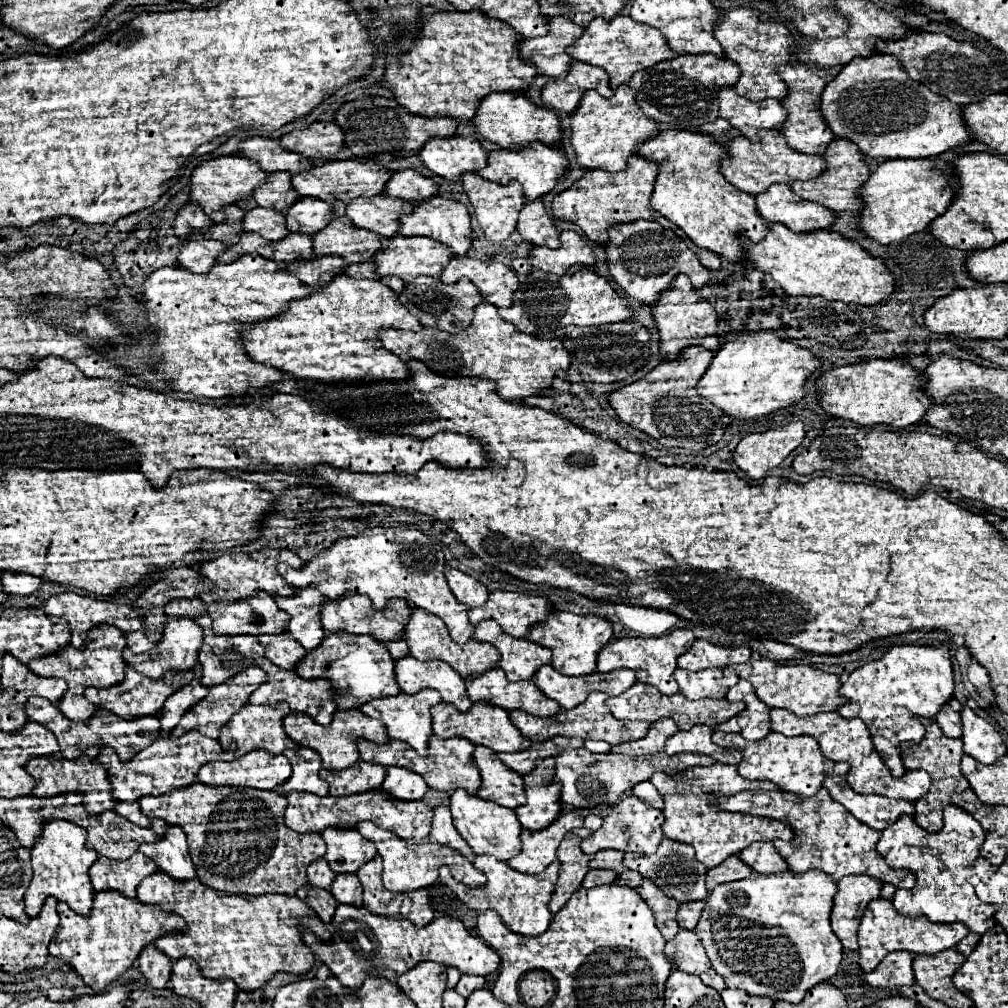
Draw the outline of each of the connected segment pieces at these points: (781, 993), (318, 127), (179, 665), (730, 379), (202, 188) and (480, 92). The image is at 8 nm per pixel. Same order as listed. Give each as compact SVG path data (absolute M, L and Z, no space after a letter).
M823 871L807 873L753 873L749 879L725 883L715 887L707 897L707 907L695 927L711 967L725 979L727 987L743 989L749 995L769 997L773 1001L801 1003L805 993L815 985L829 981L843 959L843 945L831 931L831 907L837 893L837 883Z
M313 123L303 131L291 131L279 143L303 157L329 161L339 153L343 141L343 129L337 123Z
M169 617L163 641L159 643L159 647L163 647L159 657L147 653L141 655L125 653L125 659L131 667L141 671L143 675L151 679L161 679L165 671L193 669L199 663L197 655L201 651L201 645L203 645L203 631L197 625L197 621Z
M759 331L725 343L715 353L709 371L697 385L697 391L701 397L723 409L725 415L755 419L799 403L807 395L803 391L807 377L819 367L821 359L817 359L813 351L783 341L773 331Z
M225 155L225 157L215 157L211 161L201 163L191 177L191 201L201 205L207 215L221 211L225 205L233 205L237 201L249 199L253 191L263 185L267 179L267 173L251 159L243 155Z
M425 9L423 19L423 35L417 41L417 45L413 45L409 53L387 55L389 65L385 71L383 85L387 85L393 91L397 103L403 105L407 111L421 117L453 117L459 121L467 121L473 119L481 99L489 93L525 91L537 77L535 65L525 61L519 53L521 37L517 37L517 31L513 31L513 27L509 27L507 23L481 15L479 11L441 13L435 9Z

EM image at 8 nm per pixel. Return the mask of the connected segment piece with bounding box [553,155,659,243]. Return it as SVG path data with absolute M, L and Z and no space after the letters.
M633 155L629 165L621 173L607 173L601 169L589 169L585 177L573 183L571 189L555 195L553 213L559 219L571 221L583 229L583 233L595 243L607 243L607 229L617 223L631 223L637 219L655 219L655 209L649 199L653 195L653 183L657 179L657 163L643 159L641 155Z

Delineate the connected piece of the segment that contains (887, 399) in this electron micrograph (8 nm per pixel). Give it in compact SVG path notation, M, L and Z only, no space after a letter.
M869 359L867 363L835 367L817 381L821 389L821 407L841 419L849 419L857 425L891 425L895 429L905 429L909 425L921 423L933 399L923 391L923 373L907 363L895 359Z

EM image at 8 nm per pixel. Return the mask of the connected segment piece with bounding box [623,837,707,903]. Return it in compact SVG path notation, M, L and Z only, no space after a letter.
M663 837L663 841L659 843L657 851L651 853L651 855L645 855L645 853L625 853L623 865L627 869L633 869L633 871L641 873L647 879L653 879L653 883L657 883L657 887L661 887L661 891L665 891L665 895L669 895L677 903L701 901L701 899L707 897L707 889L705 889L707 867L701 861L697 861L693 847L687 845L687 843Z

